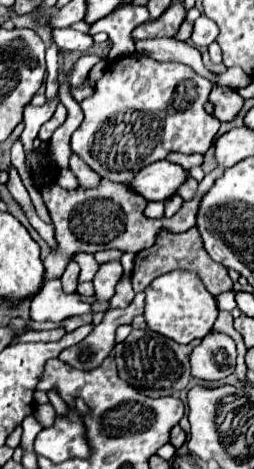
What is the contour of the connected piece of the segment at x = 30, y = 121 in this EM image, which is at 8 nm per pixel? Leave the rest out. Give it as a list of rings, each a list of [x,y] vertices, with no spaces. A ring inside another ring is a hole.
[[[55,98],[53,102],[47,102],[43,104],[41,108],[35,108],[35,106],[25,106],[25,114],[23,114],[23,124],[25,124],[25,130],[21,134],[21,142],[25,146],[25,152],[29,152],[33,148],[33,138],[37,136],[39,128],[53,116],[55,112],[55,106],[57,106],[59,98]]]

